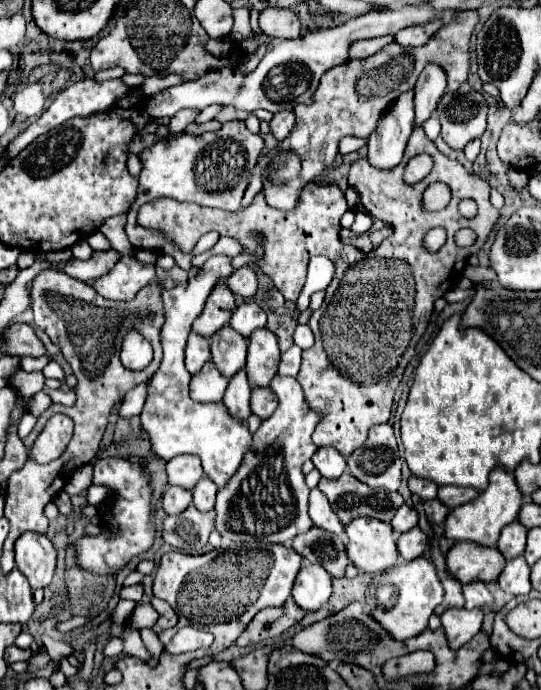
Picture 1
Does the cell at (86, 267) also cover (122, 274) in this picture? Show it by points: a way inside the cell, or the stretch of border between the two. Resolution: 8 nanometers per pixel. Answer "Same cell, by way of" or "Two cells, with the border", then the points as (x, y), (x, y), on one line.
Two cells, with the border (91, 282), (97, 280), (98, 278), (102, 278), (102, 276), (105, 276), (106, 274), (109, 274), (113, 270), (113, 267), (120, 261), (121, 256)

